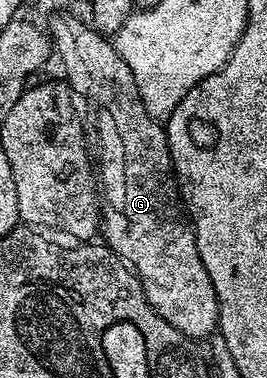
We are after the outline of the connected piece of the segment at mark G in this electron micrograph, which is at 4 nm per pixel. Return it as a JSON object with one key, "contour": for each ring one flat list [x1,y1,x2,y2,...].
{"contour":[[78,17,72,23,65,23,64,20,54,23,50,35,56,55,62,58,62,67,66,70,65,82,70,84,70,90,79,100,86,99,98,118,96,167,100,172,100,195,104,200,100,207,100,231,103,236,106,234,106,246,116,252,119,259,137,275,146,300,160,317,164,317,164,321,168,321,168,325,180,329,180,333,195,341,213,336,218,325,216,289,196,249,194,224,190,222,180,198,163,124,144,109,136,81,128,65,124,65,124,57,120,57,107,36,101,35,89,22]]}

